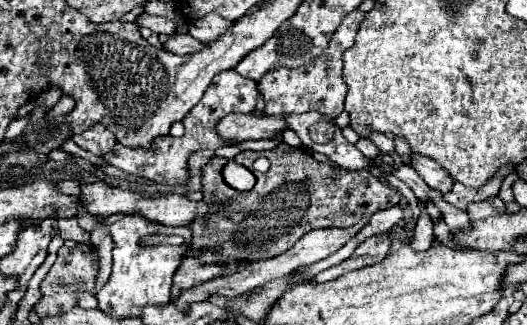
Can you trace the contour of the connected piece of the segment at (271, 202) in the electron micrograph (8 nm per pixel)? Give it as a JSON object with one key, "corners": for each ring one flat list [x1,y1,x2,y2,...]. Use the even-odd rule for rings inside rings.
{"corners":[[286,142,264,152,240,152,234,162,256,174,256,184,250,192,238,192,224,182,222,168,228,164,226,158,214,156,204,164,200,192,206,204,218,204,222,210,194,220,192,250,206,250,206,246,214,246,222,258,248,258,248,264,254,260,268,260,288,250,312,228,352,226,376,210,390,208,400,202,400,194,388,184,382,184,370,172,336,170,330,164,312,158,306,150,302,152,302,148,292,148],[260,156,270,160,268,172,256,172,252,168,254,160]]}

